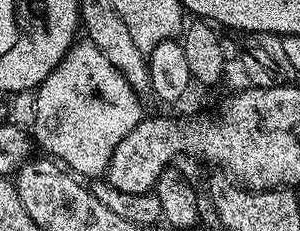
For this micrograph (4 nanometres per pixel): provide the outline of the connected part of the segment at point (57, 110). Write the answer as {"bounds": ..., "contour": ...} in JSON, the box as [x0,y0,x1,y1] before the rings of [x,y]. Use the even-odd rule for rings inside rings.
{"bounds":[32,41,144,177],"contour":[[[89,41],[75,42],[70,52],[60,61],[60,65],[36,89],[34,97],[32,135],[37,146],[39,143],[49,158],[65,165],[78,177],[101,176],[110,163],[116,145],[120,145],[120,141],[128,137],[128,133],[132,133],[134,126],[144,118],[139,94],[127,81],[126,76],[120,74],[118,68],[112,65],[112,61],[108,61],[108,57],[104,57],[104,53]]]}

